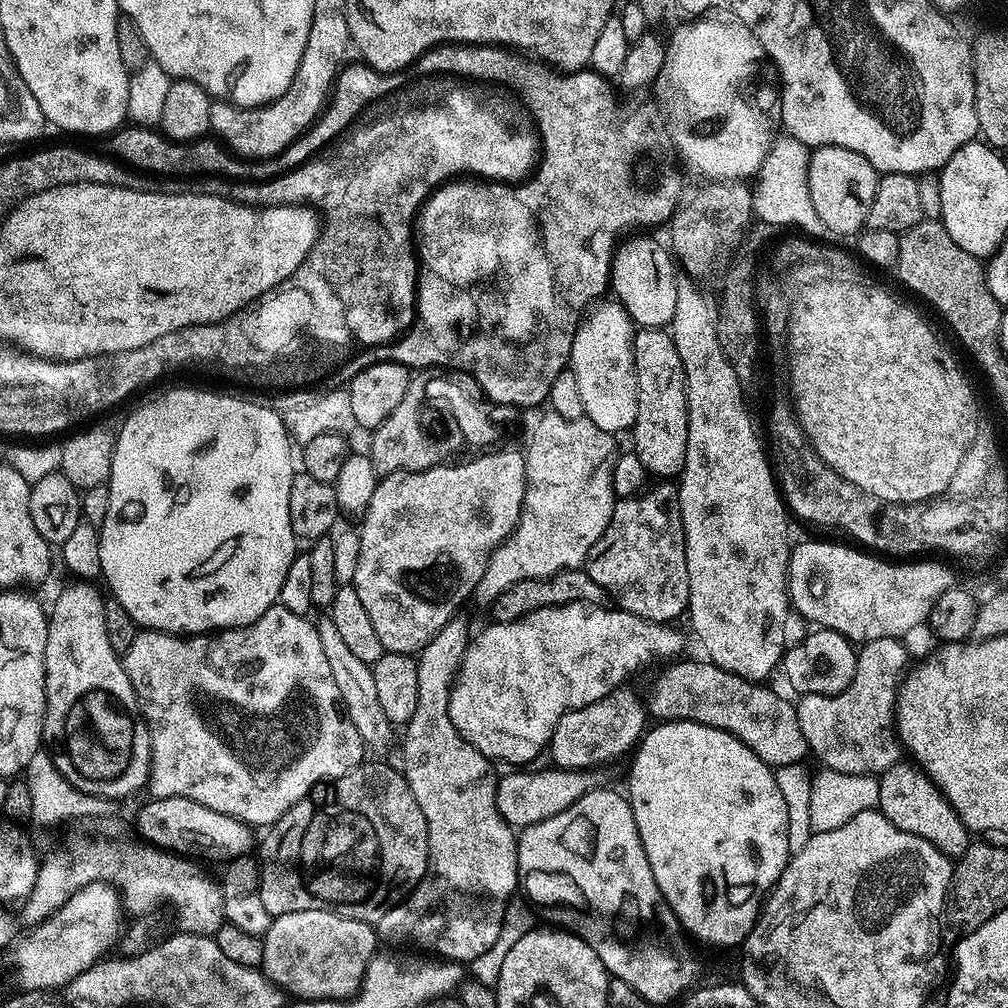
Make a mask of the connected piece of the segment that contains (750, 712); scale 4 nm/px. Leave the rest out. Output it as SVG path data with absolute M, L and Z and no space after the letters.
M684 659L668 664L669 668L657 678L652 688L652 697L647 697L647 711L651 715L653 712L657 721L689 720L726 730L750 746L750 750L773 770L787 764L799 764L805 759L803 756L809 755L802 726L798 726L796 705L791 699L788 701L771 692L763 683L730 674L707 659Z

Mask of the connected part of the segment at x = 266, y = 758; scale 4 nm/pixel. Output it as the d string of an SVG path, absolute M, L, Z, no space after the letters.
M276 603L270 610L266 610L266 614L262 614L262 618L258 618L258 622L254 622L249 628L226 628L219 634L196 634L189 638L184 634L169 634L166 632L153 632L151 630L137 631L130 650L126 650L122 654L122 663L126 674L130 678L130 682L134 686L134 694L137 702L140 703L140 712L144 715L144 720L148 724L150 730L150 742L152 743L152 761L150 762L150 770L148 771L147 791L152 791L151 795L155 798L174 798L181 796L182 798L190 798L194 802L202 802L202 806L210 806L210 810L218 810L218 814L230 814L234 818L238 818L243 824L249 826L257 826L256 824L264 824L263 826L271 826L276 824L282 818L282 814L286 814L296 805L299 800L305 799L309 795L308 792L315 784L331 782L336 780L342 774L346 774L350 770L354 770L365 759L366 745L362 737L358 734L358 730L354 730L354 722L350 722L348 713L344 711L344 703L340 701L337 683L334 682L333 673L330 671L329 660L325 657L322 650L321 639L318 638L318 630L315 623L308 616L299 616L294 614L294 610L286 610L282 605Z

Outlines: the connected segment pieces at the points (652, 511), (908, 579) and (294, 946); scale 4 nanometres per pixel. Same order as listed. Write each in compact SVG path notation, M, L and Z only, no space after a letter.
M660 482L657 488L649 487L647 491L638 496L625 496L617 499L610 522L606 526L606 530L602 534L602 538L598 538L598 542L594 542L594 546L590 550L586 561L586 571L590 578L594 578L594 582L598 582L598 586L609 597L614 599L615 607L622 608L624 611L634 614L643 620L653 620L659 624L676 622L679 616L683 617L688 611L688 595L690 594L690 578L686 570L686 542L684 541L684 527L682 526L682 518L680 517L680 506L678 503L678 488L672 482Z
M808 540L805 544L800 544L791 549L788 557L788 595L790 604L793 609L796 608L812 623L812 626L820 628L829 628L838 634L842 634L847 640L855 642L857 645L862 645L868 640L874 638L904 638L907 632L912 632L916 627L923 625L927 621L930 610L934 610L934 602L938 602L938 598L942 598L942 594L946 594L946 590L957 587L958 580L956 576L944 564L939 564L936 560L928 560L932 558L912 558L907 562L893 562L888 558L881 558L879 555L873 554L871 551L862 550L859 552L856 548L847 548L844 544L827 544L824 540Z
M298 910L294 914L275 917L262 939L264 975L289 997L296 996L300 1000L347 1000L355 996L364 981L368 963L378 951L378 937L373 925L326 910Z

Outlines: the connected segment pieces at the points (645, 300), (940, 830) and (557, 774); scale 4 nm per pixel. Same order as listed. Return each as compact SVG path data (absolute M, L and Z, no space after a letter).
M640 234L629 235L613 255L610 288L613 293L616 291L615 299L627 310L633 325L667 329L674 318L674 306L678 303L677 265L673 253L665 245L664 249L652 236L636 235Z
M897 762L885 772L879 773L878 810L898 830L906 830L906 834L918 834L918 838L926 838L930 846L949 858L959 858L966 854L970 843L968 827L962 822L960 815L950 806L950 802L934 786L934 782L915 763Z
M547 766L540 768L537 772L528 772L532 770L508 770L508 773L501 775L496 782L496 805L498 814L513 828L529 828L546 818L554 818L554 814L562 814L582 794L591 792L597 787L597 773L592 770L569 770L567 768L557 768Z

